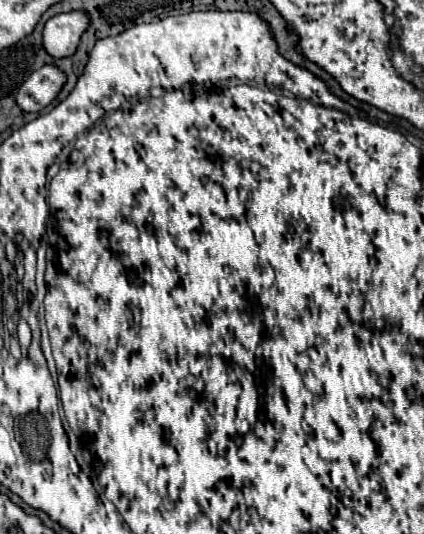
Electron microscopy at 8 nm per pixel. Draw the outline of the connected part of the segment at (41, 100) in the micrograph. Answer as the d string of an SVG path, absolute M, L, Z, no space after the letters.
M44 65L42 69L34 71L18 89L16 103L20 105L22 111L36 113L56 99L64 83L66 73L62 73L56 65Z

